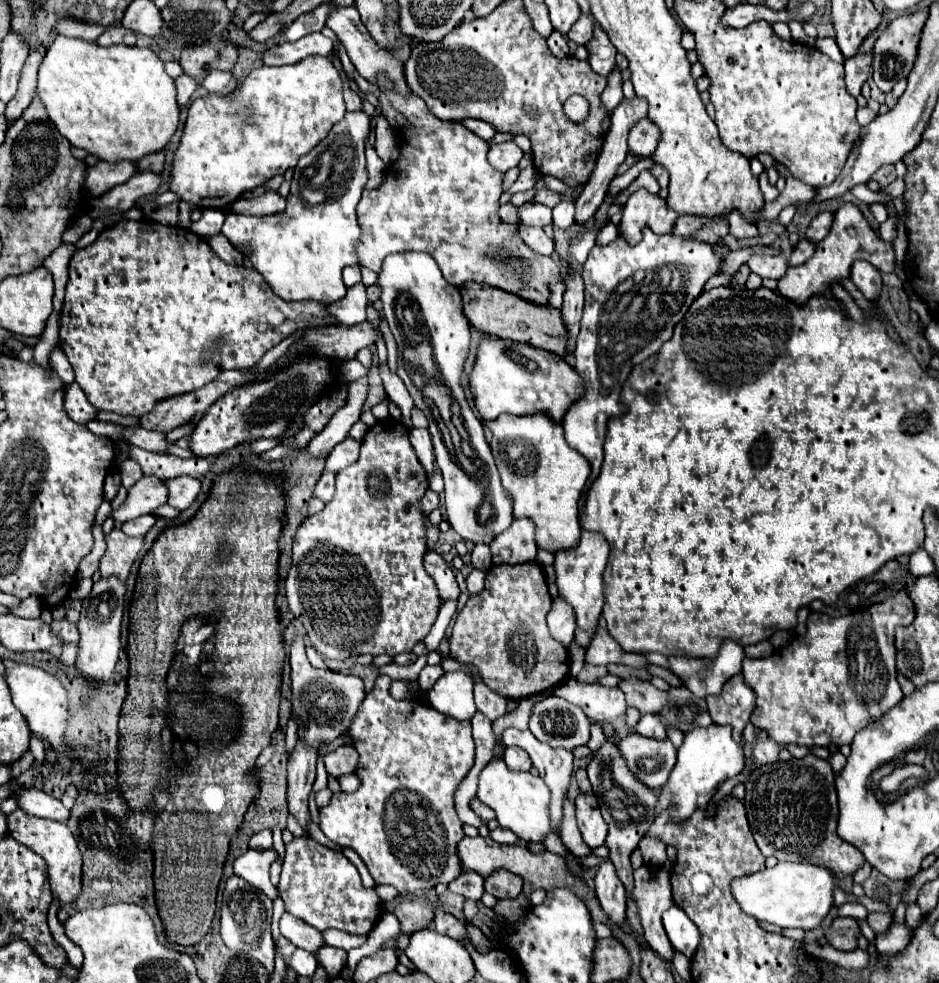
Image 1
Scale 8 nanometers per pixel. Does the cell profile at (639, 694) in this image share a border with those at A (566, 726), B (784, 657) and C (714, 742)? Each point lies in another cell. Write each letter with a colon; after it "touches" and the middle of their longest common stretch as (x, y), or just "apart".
A: apart
B: apart
C: apart

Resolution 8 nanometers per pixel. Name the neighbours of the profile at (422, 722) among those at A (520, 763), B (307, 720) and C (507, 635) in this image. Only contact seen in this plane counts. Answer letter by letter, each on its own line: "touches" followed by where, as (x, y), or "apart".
A: apart
B: touches (356, 712)
C: apart

